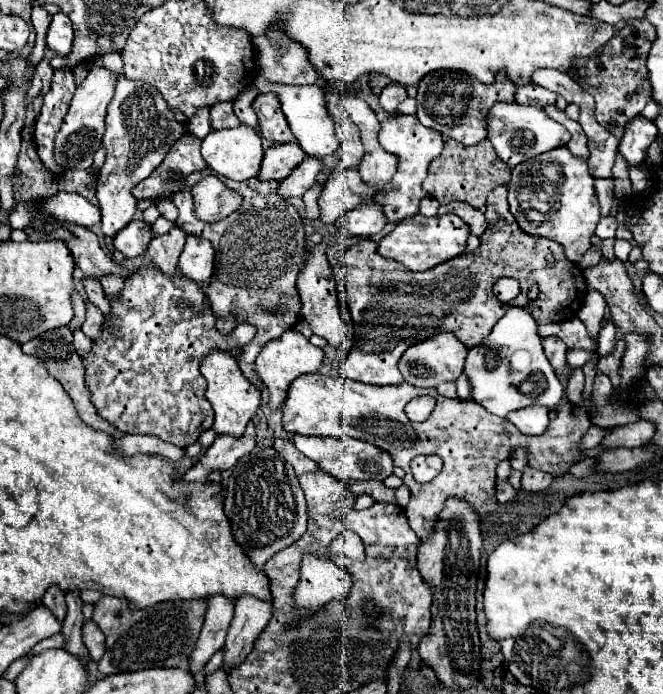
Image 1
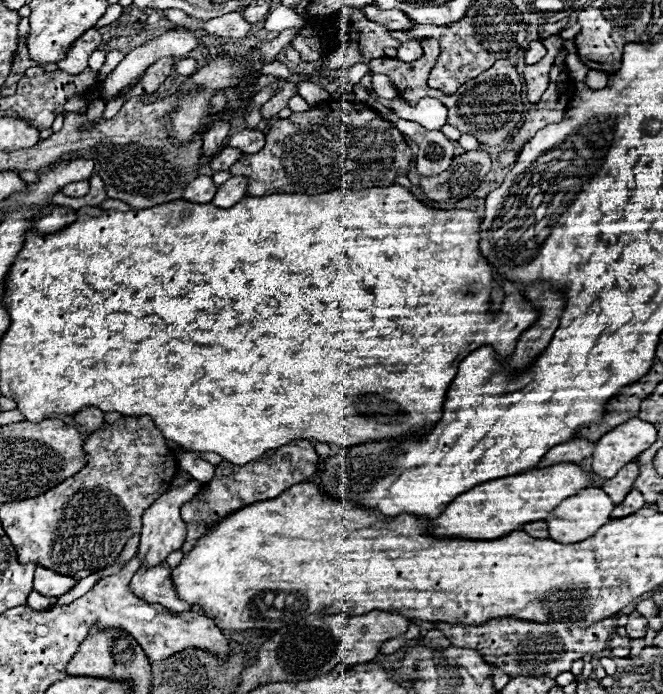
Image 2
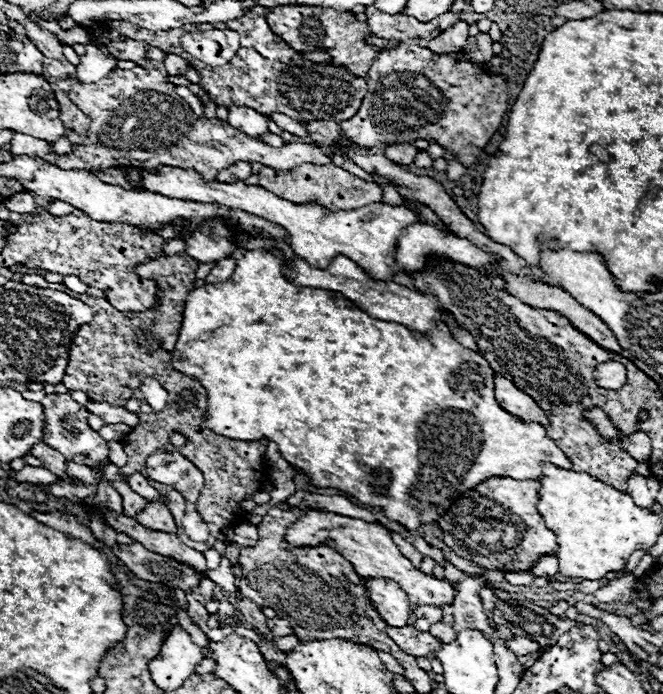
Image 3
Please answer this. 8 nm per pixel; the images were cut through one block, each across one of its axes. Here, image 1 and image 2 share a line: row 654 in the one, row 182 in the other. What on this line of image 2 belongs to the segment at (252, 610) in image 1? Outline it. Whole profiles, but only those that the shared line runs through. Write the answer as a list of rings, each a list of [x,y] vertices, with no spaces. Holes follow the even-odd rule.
[[[232,176],[222,186],[218,186],[216,196],[212,198],[212,204],[218,208],[232,208],[232,204],[240,202],[246,196],[248,180],[242,176]]]

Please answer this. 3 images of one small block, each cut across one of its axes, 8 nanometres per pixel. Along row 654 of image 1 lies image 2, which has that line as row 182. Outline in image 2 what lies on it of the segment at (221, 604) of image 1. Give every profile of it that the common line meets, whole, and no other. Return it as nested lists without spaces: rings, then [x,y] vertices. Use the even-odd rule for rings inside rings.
[[[198,176],[192,184],[188,184],[184,188],[182,198],[188,202],[196,202],[196,204],[208,204],[216,194],[216,186],[212,184],[212,178],[208,176]]]

